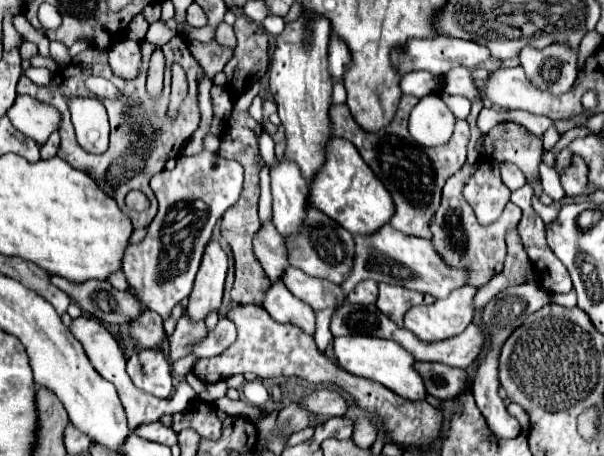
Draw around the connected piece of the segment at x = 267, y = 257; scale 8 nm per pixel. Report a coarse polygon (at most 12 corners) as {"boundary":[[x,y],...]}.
{"boundary":[[264,225],[256,235],[256,257],[272,283],[290,267],[280,233]]}

